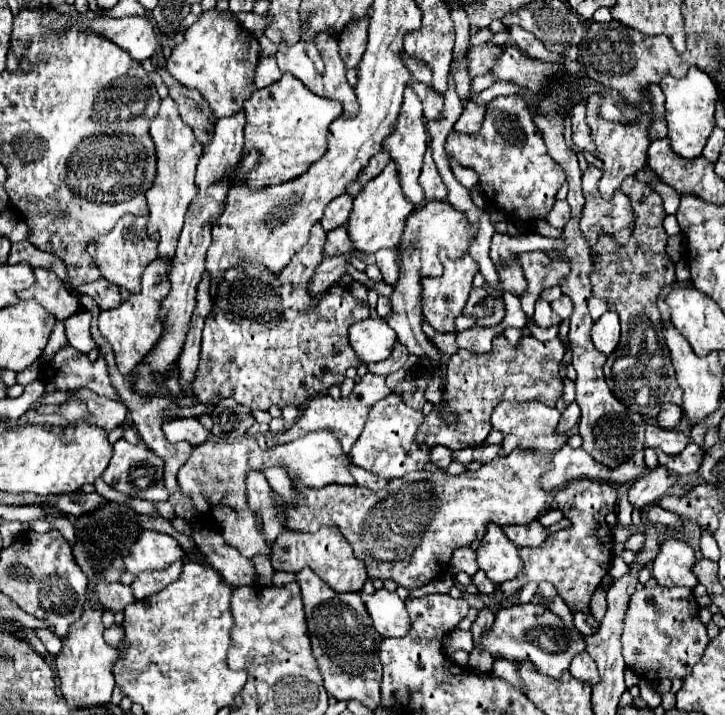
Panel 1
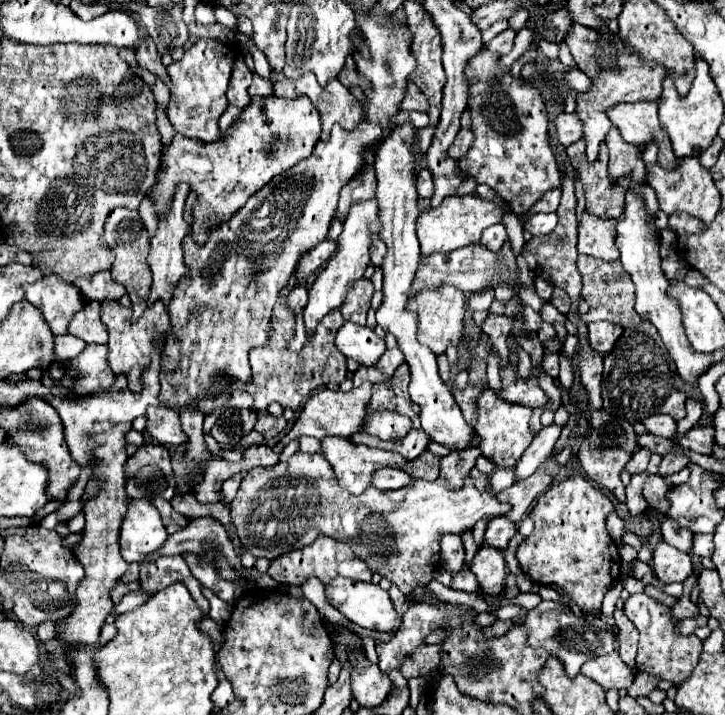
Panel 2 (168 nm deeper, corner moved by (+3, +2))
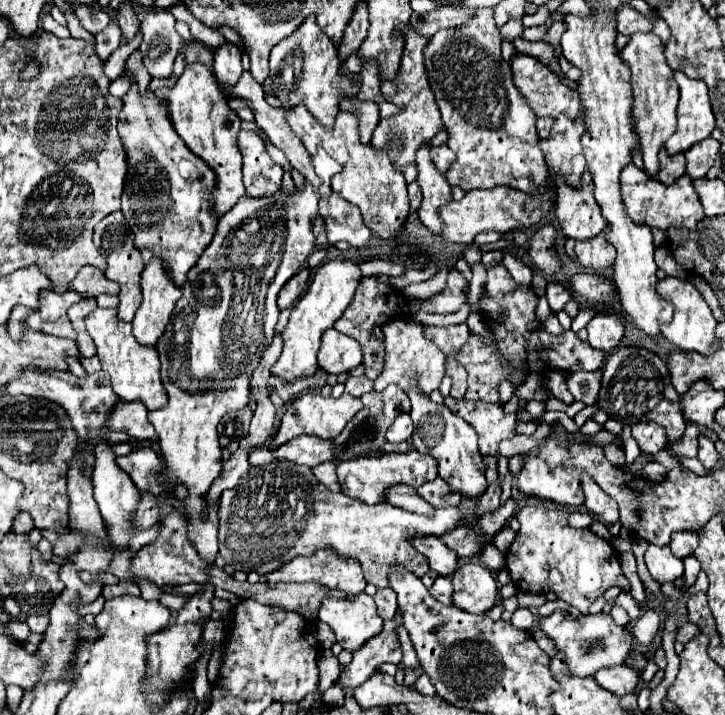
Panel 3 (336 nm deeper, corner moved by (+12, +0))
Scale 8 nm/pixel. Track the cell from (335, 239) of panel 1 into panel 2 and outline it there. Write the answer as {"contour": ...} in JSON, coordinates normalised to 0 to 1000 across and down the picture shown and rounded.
{"contour":[[[448,333],[443,341],[437,341],[437,347],[421,352],[421,358],[415,358],[415,369],[410,375],[410,397],[423,394],[423,389],[434,380],[440,380],[440,375],[454,364],[454,358],[459,358],[465,347],[465,338]]]}

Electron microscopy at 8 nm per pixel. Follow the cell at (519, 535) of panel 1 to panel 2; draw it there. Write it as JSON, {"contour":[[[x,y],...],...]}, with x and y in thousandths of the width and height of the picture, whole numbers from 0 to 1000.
{"contour":[[[686,722],[680,724],[674,733],[672,733],[672,741],[669,741],[669,761],[674,764],[683,764],[688,769],[697,769],[702,755],[713,747],[713,733],[708,733],[705,727],[699,727],[697,722]]]}

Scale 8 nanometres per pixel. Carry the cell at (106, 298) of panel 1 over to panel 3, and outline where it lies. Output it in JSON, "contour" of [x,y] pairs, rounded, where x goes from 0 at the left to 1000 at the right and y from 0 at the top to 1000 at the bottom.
{"contour":[[[113,372],[105,389],[97,394],[97,406],[116,417],[132,417],[138,411],[160,411],[160,394],[149,392],[141,378],[130,372]]]}

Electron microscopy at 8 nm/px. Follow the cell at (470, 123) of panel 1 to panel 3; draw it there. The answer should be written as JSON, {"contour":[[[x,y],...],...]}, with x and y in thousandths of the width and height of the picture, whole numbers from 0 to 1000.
{"contour":[[[604,204],[604,207],[593,210],[593,221],[596,221],[596,229],[612,243],[621,235],[621,229],[626,227],[629,218],[618,204]]]}

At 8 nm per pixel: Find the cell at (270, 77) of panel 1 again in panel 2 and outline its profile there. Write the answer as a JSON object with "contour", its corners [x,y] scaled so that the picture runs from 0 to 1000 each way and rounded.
{"contour":[[[349,101],[349,115],[343,120],[343,131],[346,134],[374,134],[377,131],[377,115],[371,109],[363,109],[354,101]]]}

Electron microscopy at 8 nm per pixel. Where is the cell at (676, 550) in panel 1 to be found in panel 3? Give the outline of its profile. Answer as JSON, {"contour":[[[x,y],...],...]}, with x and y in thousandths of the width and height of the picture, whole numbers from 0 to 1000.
{"contour":[[[897,761],[888,775],[888,783],[891,783],[891,792],[894,792],[899,808],[910,817],[930,814],[932,808],[938,808],[943,803],[943,789],[924,772],[924,764]]]}

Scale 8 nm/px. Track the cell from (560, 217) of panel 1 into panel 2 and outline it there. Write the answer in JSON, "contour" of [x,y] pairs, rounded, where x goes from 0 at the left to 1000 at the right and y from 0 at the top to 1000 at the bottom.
{"contour":[[[757,297],[757,299],[738,299],[724,313],[724,322],[730,322],[735,330],[746,330],[763,324],[766,316],[768,316],[768,297]]]}

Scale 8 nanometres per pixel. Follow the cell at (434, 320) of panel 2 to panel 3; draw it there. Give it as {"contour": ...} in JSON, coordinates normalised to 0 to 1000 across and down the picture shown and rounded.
{"contour":[[[543,448],[527,459],[530,464],[530,481],[532,481],[532,498],[530,498],[530,515],[524,526],[516,531],[516,545],[527,548],[535,537],[552,540],[557,548],[563,548],[563,537],[574,531],[574,540],[579,540],[579,548],[585,554],[593,554],[593,548],[604,545],[610,529],[612,529],[612,495],[607,487],[599,484],[599,478],[590,478],[585,473],[585,456],[577,448]]]}

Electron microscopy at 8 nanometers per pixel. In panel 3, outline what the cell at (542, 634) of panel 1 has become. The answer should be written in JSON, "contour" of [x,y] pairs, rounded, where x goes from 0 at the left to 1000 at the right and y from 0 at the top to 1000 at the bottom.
{"contour":[[[764,856],[761,862],[745,867],[745,878],[764,895],[767,906],[781,915],[786,940],[792,945],[819,945],[822,937],[836,931],[855,931],[863,926],[866,915],[872,912],[874,890],[866,878],[850,876],[841,859],[819,859],[819,862],[800,862],[789,864],[783,856]]]}

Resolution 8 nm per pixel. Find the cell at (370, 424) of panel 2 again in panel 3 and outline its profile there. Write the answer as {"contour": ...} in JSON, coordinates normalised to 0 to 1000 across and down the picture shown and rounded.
{"contour":[[[552,579],[552,582],[543,587],[543,593],[535,599],[532,615],[541,618],[541,621],[560,618],[560,615],[568,610],[568,601],[571,601],[571,596],[568,596],[566,579]]]}

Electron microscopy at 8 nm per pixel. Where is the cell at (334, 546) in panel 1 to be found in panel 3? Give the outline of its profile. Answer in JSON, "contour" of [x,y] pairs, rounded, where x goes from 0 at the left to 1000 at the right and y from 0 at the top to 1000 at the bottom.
{"contour":[[[439,769],[428,780],[406,780],[386,797],[370,803],[367,814],[439,814],[480,831],[497,831],[505,822],[497,789],[488,783],[469,783],[452,769]]]}

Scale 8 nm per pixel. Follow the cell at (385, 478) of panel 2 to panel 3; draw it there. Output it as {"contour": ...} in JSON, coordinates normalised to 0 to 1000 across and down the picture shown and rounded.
{"contour":[[[541,680],[535,683],[535,702],[546,710],[571,716],[571,719],[596,719],[596,708],[577,694],[574,683],[568,680]]]}

